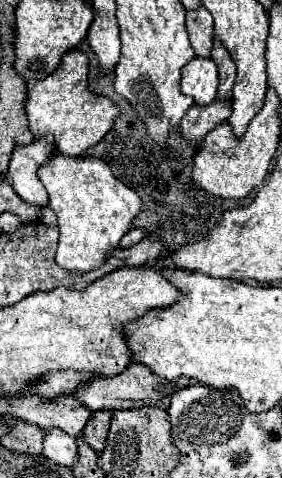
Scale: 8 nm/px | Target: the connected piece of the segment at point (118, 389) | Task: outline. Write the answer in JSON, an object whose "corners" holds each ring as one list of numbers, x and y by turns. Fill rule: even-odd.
{"corners":[[133,362,129,368,125,368,125,372,113,376,113,378,95,378,91,382,79,384,77,390,73,392,73,398,77,398,83,406,87,406,89,410,123,410,123,408,143,408,143,406,169,406,169,400,173,398,173,394,181,388,189,386,189,378,179,378,175,382,167,382,161,380,161,376,153,374,151,368,147,368,145,364]]}

